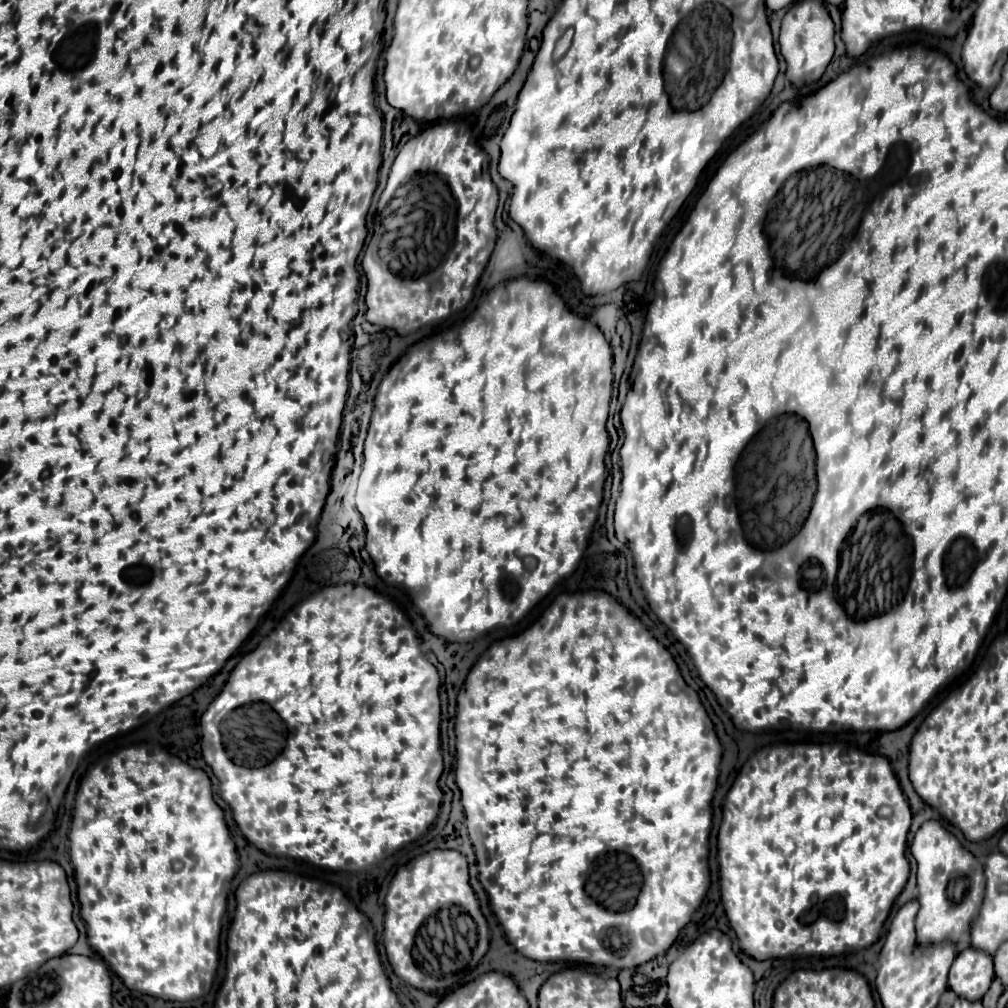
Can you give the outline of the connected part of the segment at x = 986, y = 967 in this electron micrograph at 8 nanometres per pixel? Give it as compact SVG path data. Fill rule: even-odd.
M968 947L960 951L950 967L950 989L968 1001L980 1001L994 979L992 957L980 949Z

